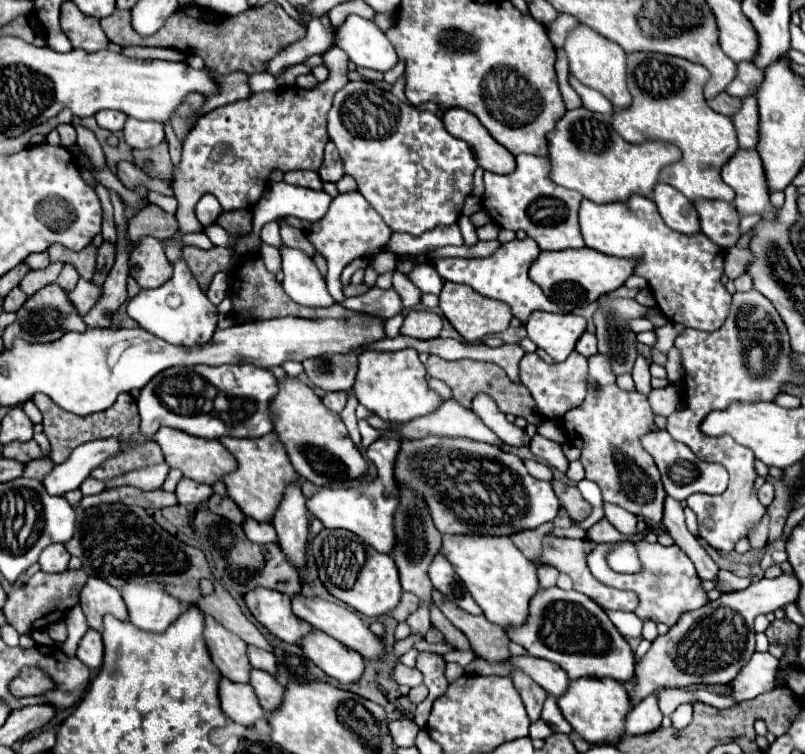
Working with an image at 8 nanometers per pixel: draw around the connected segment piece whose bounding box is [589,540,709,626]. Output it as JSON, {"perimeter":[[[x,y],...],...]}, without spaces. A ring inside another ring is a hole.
{"perimeter":[[[637,540],[635,548],[641,560],[641,570],[637,574],[617,574],[609,568],[607,564],[607,554],[611,552],[613,544],[599,544],[595,548],[595,552],[589,554],[589,568],[591,574],[601,580],[607,586],[619,588],[619,590],[631,590],[637,594],[639,604],[635,608],[635,614],[647,622],[655,622],[655,624],[667,624],[667,626],[675,626],[675,622],[691,610],[697,610],[701,606],[705,606],[709,602],[705,588],[701,586],[701,580],[695,572],[693,562],[687,558],[687,554],[679,548],[679,546],[661,546],[651,544],[647,540]]]}

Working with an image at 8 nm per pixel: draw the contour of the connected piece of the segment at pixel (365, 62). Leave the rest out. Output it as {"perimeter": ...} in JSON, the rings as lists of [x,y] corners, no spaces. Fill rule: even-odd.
{"perimeter":[[[349,16],[339,28],[339,48],[345,50],[355,66],[389,72],[397,64],[391,42],[379,28],[365,18]]]}

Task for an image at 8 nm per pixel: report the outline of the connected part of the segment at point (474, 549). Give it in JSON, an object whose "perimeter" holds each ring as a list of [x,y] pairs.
{"perimeter":[[[443,534],[441,554],[451,562],[465,588],[475,602],[483,608],[489,622],[507,626],[521,626],[527,620],[527,606],[533,594],[539,590],[537,568],[507,536],[459,536]]]}

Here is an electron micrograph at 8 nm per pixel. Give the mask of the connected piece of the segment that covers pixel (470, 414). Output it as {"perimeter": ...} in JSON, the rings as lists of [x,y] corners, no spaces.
{"perimeter":[[[451,400],[443,402],[439,410],[405,424],[383,421],[376,414],[370,415],[366,421],[378,430],[391,428],[399,432],[403,438],[427,438],[433,434],[441,434],[441,436],[461,436],[501,446],[501,440],[477,418],[473,410],[463,410],[461,406],[457,406],[457,402]]]}

